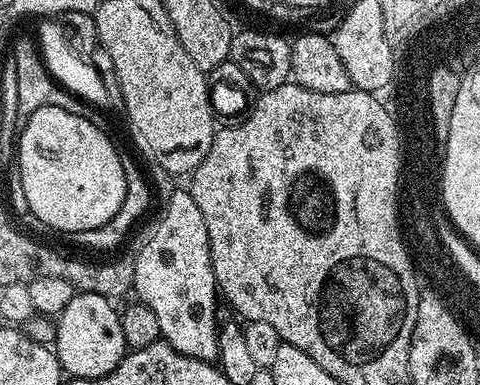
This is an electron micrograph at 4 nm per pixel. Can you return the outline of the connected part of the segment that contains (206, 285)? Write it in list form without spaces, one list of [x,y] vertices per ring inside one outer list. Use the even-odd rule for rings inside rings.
[[[181,189],[169,199],[153,236],[133,259],[136,298],[159,317],[161,339],[187,357],[213,361],[219,355],[217,303],[219,292],[211,265],[207,221],[195,205],[195,197]]]

